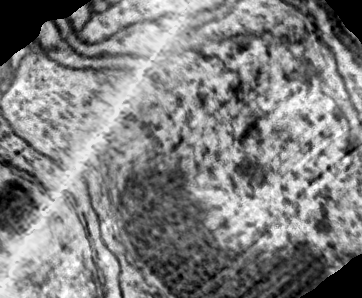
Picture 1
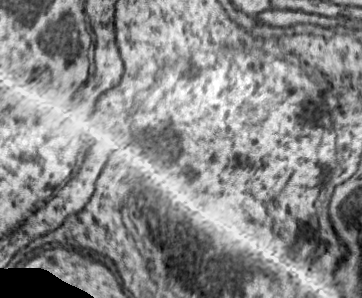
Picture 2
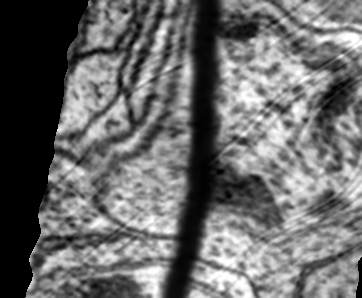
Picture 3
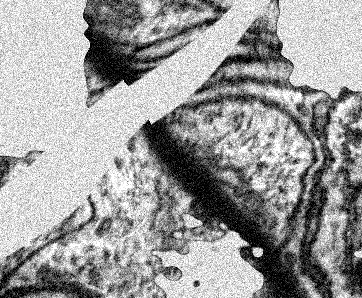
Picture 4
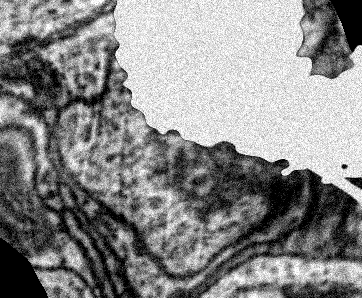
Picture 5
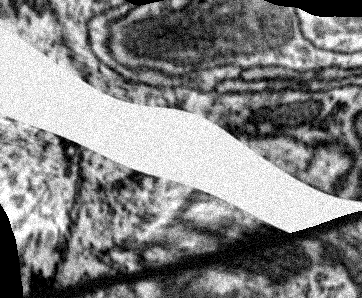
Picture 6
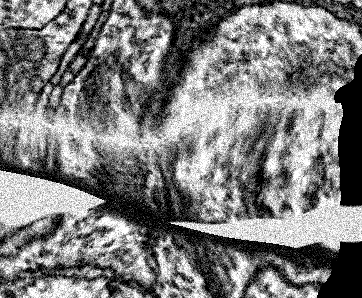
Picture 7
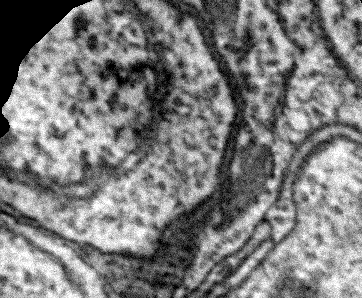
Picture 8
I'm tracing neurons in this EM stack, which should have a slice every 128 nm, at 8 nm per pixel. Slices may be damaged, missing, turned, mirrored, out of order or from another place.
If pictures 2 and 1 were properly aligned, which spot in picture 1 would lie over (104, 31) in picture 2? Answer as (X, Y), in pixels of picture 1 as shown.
(44, 179)

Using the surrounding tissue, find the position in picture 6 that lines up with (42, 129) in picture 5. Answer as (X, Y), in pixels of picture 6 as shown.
(164, 75)

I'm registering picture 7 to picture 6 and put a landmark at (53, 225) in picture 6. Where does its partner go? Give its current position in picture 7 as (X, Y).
(128, 291)

